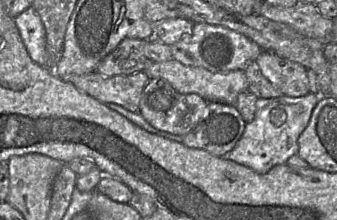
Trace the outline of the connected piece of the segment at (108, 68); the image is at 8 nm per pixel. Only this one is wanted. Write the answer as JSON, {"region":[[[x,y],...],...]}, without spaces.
{"region":[[[135,38],[124,39],[101,60],[95,72],[103,76],[127,76],[144,72],[151,62],[145,55],[146,42]]]}

